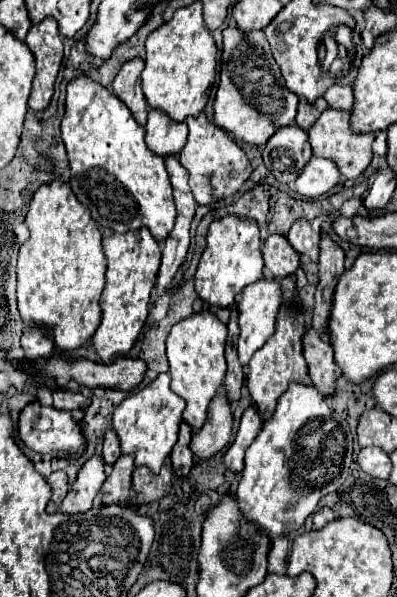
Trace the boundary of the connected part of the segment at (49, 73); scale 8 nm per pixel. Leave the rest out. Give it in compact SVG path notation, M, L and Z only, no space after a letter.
M46 17L42 23L32 25L24 41L36 57L36 77L34 77L28 107L32 111L42 111L48 107L52 99L54 81L60 71L62 55L64 55L62 35L58 31L56 19Z

